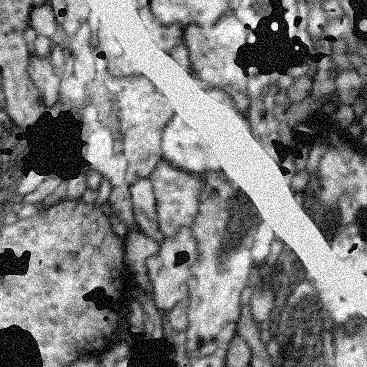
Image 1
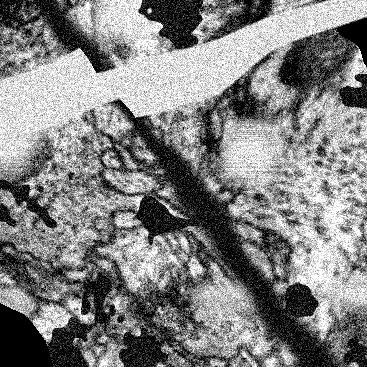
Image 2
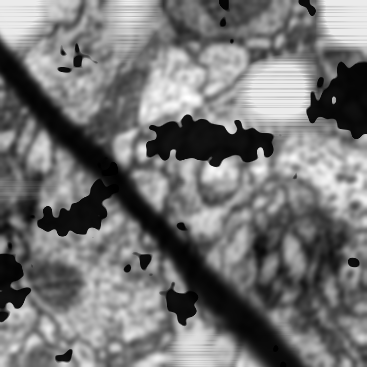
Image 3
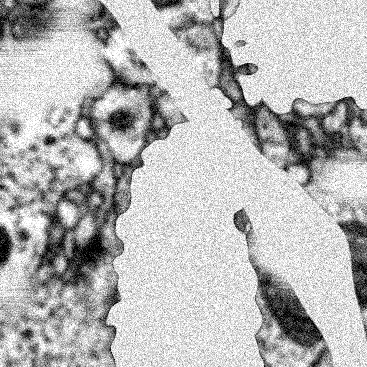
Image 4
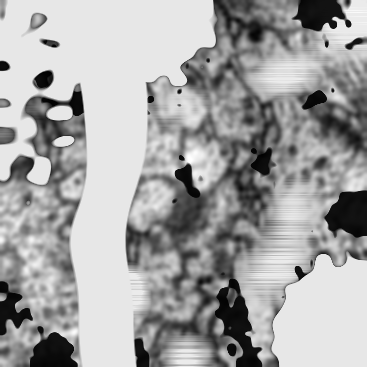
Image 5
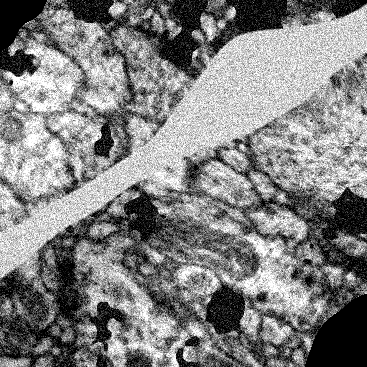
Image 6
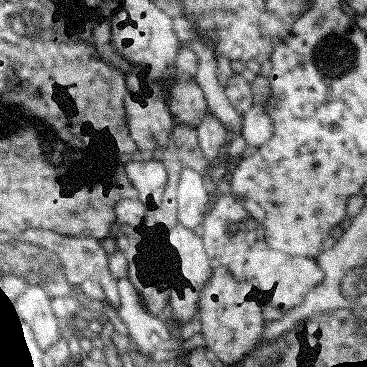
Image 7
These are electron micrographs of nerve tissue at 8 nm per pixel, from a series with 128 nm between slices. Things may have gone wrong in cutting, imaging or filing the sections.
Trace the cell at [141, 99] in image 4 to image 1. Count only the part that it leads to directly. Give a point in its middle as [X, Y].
[220, 49]

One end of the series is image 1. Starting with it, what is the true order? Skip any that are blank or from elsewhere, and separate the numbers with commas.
1, 6, 5, 7, 4, 2, 3

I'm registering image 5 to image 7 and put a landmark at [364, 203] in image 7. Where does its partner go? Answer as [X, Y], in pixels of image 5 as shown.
[363, 116]

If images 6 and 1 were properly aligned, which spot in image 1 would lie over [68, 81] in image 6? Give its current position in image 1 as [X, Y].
[179, 24]

